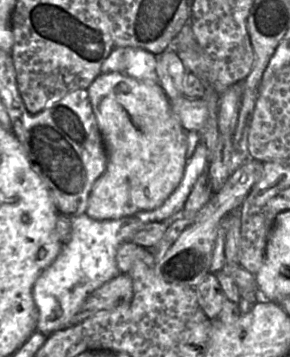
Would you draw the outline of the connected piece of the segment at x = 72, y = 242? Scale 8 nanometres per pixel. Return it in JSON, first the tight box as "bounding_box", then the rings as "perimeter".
{"bounding_box":[33,142,208,337],"perimeter":[[[200,142],[185,167],[183,178],[171,195],[153,210],[143,210],[120,219],[95,220],[87,213],[71,217],[71,237],[56,259],[37,278],[33,297],[38,308],[37,329],[49,337],[69,327],[72,318],[80,310],[87,297],[96,289],[121,274],[117,266],[118,247],[125,241],[132,241],[137,230],[149,222],[171,220],[179,215],[199,176],[208,168],[208,150]]]}

